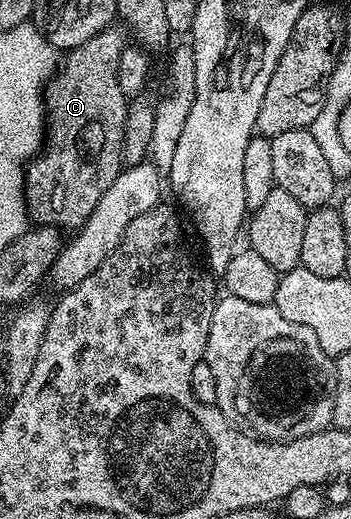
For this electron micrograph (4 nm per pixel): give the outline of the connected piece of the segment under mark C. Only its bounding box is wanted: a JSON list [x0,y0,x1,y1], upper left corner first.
[25,26,130,230]

